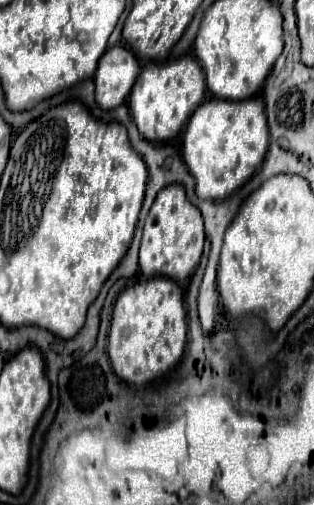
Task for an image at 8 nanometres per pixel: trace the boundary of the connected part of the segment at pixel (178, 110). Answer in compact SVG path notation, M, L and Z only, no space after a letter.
M182 57L170 63L148 63L142 69L142 77L138 77L130 93L128 109L140 135L146 141L152 141L152 143L170 141L178 137L178 133L186 127L190 115L204 101L204 91L206 91L206 85L204 85L202 69L194 59Z

